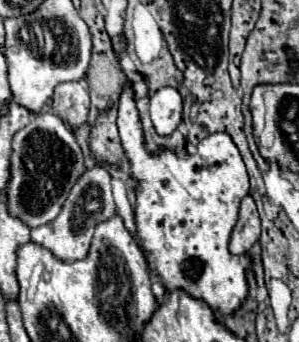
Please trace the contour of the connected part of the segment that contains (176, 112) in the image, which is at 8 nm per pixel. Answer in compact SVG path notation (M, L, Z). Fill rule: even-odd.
M161 87L151 95L149 115L157 135L171 135L181 123L183 97L175 87Z

